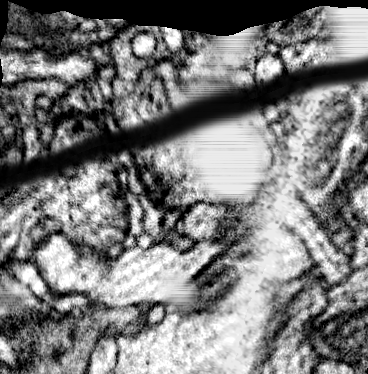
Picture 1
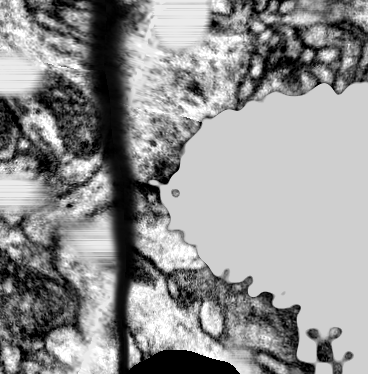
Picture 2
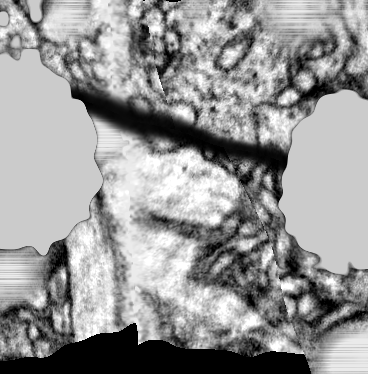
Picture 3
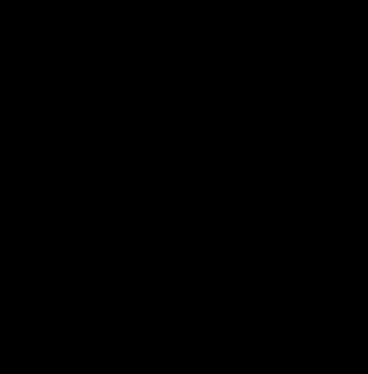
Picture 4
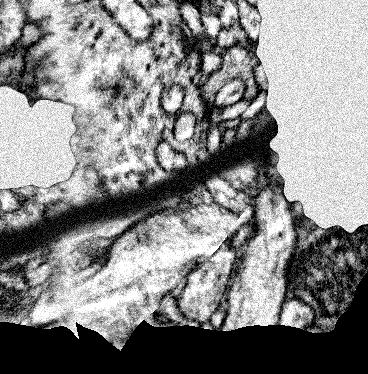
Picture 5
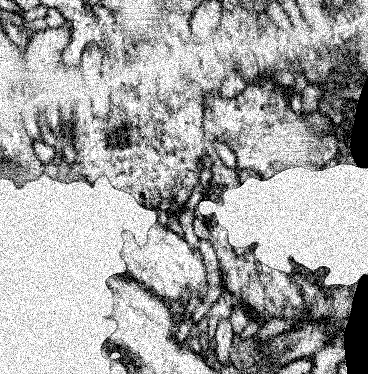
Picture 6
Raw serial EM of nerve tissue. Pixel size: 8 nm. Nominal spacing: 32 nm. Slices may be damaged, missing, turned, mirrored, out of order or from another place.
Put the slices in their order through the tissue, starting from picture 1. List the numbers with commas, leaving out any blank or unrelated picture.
1, 2, 5, 6, 3

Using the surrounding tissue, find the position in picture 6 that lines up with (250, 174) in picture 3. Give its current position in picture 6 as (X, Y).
(185, 207)

